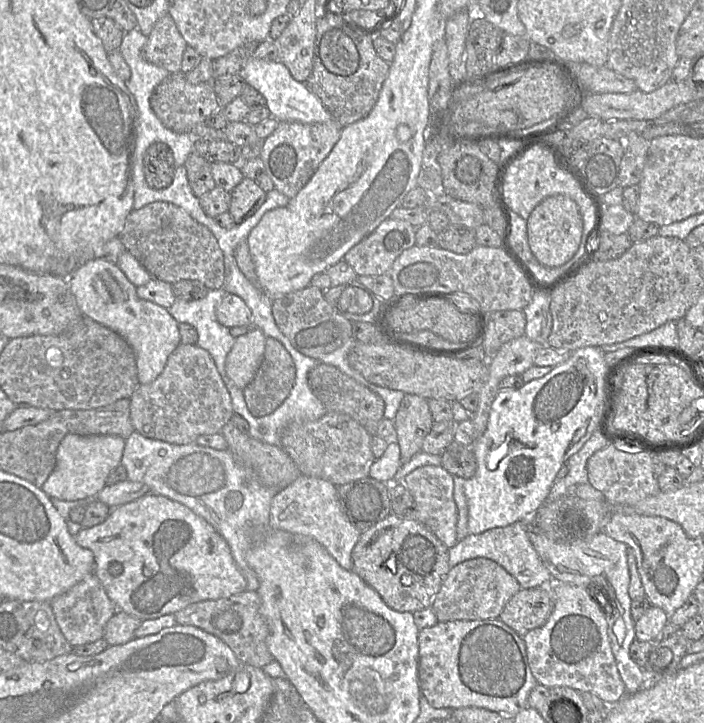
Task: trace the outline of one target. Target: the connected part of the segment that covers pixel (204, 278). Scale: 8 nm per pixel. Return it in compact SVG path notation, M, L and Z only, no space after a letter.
M156 201L140 209L133 209L118 238L153 278L170 284L181 280L195 280L209 290L224 287L224 253L217 238L205 225L172 203Z

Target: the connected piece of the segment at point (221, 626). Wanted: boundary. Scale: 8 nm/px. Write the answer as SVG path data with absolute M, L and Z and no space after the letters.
M244 591L226 598L204 600L187 606L175 613L177 624L191 625L202 629L224 641L242 665L263 668L274 657L266 639L268 625L260 613L261 599L257 591Z

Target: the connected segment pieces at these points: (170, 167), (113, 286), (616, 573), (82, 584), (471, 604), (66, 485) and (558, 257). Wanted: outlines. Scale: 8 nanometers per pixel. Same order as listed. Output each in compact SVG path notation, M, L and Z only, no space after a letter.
M162 142L150 145L144 157L145 179L152 189L169 187L174 179L175 161L170 147Z
M94 258L78 266L67 280L83 315L117 332L132 347L138 383L154 381L163 371L170 354L181 343L179 324L168 309L139 298L136 286L122 270L101 258Z
M538 526L530 528L529 538L544 565L560 582L590 587L587 588L596 600L608 606L608 635L618 671L627 693L635 693L656 680L649 679L645 670L630 657L630 645L636 639L635 621L631 616L629 595L630 571L627 564L627 544L615 540L604 532L575 542L551 539Z
M94 573L86 576L64 594L53 598L50 605L62 634L72 647L103 638L106 623L118 610Z
M477 557L450 568L431 608L438 622L499 618L505 605L520 589L517 579L500 564L489 558Z
M66 435L56 454L56 466L41 487L50 498L63 501L81 500L96 496L105 485L110 472L121 464L125 439L113 435Z
M553 195L542 200L527 219L530 249L537 261L545 267L559 267L577 252L583 232L583 221L578 206L565 195Z

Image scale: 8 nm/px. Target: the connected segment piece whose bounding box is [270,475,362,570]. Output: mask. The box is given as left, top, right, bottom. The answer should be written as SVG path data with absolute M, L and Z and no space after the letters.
M300 475L273 496L270 503L270 529L313 538L345 570L353 568L352 551L362 533L342 512L336 486L329 481L306 475Z

